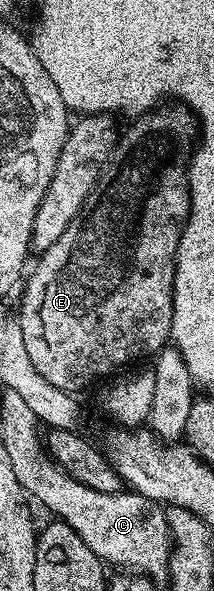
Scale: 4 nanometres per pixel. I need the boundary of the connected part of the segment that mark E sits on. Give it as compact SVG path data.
M178 108L182 109L147 111L135 120L138 122L127 133L125 131L119 136L109 164L99 174L94 189L87 195L79 213L68 223L60 239L56 239L56 243L40 253L39 261L34 265L34 274L25 278L27 281L26 290L22 293L22 306L16 309L18 326L24 335L24 351L28 351L28 359L35 371L65 393L77 394L78 389L88 388L93 381L116 372L121 365L126 365L129 361L157 354L158 350L170 341L170 323L174 314L174 260L178 254L180 235L190 214L188 166L196 148L196 118L189 108Z

